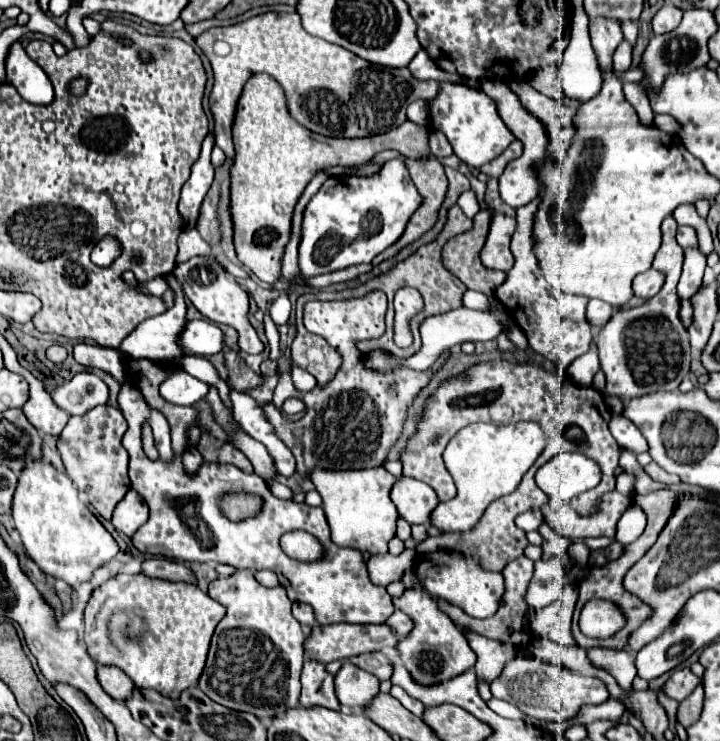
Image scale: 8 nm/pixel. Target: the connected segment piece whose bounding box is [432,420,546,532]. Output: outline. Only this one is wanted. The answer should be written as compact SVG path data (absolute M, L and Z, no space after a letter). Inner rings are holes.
M476 422L476 424L468 424L466 428L462 428L446 446L444 450L444 464L448 468L448 472L454 478L454 484L458 488L458 494L448 500L448 502L440 502L434 512L432 512L432 526L442 528L444 532L460 532L460 530L470 530L476 526L476 522L480 520L480 516L484 514L484 510L488 508L488 504L508 492L514 492L516 486L520 484L522 476L528 472L528 468L536 462L536 458L540 456L540 452L546 446L546 436L540 428L538 422L512 422L512 424L484 424L484 422Z

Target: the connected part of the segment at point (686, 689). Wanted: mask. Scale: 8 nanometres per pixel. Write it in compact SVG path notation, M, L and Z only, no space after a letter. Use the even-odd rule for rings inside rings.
M684 666L670 676L670 680L664 684L664 692L669 698L681 702L692 693L698 684L700 684L700 678L694 676L688 666Z

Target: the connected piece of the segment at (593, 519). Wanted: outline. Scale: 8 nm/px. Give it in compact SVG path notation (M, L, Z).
M612 492L612 496L604 496L604 504L600 504L598 514L594 516L578 516L574 510L566 508L560 512L546 510L544 520L570 542L582 542L590 536L614 536L616 520L624 514L628 504L630 498Z

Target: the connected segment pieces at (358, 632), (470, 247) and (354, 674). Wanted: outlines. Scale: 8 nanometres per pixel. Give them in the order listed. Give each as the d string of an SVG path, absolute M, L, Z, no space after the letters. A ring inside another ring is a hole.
M330 624L328 628L314 626L306 640L306 654L328 664L340 658L350 658L366 652L378 652L384 646L396 646L396 634L388 624Z
M480 210L476 214L476 222L474 222L474 228L472 232L464 232L452 240L448 240L444 244L444 250L442 250L442 260L444 260L444 266L454 274L458 276L460 280L464 280L464 284L470 288L470 290L478 290L486 296L492 296L494 290L506 280L506 272L500 272L500 270L490 270L482 264L480 260L480 250L484 246L484 240L488 236L488 230L490 230L490 220L492 220L492 212L490 210Z
M346 662L336 674L336 698L342 706L364 710L378 694L380 680Z

